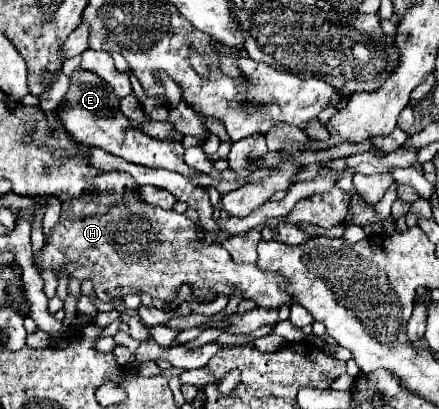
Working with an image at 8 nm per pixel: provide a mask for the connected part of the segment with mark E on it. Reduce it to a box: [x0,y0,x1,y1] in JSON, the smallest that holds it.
[57,67,203,177]

